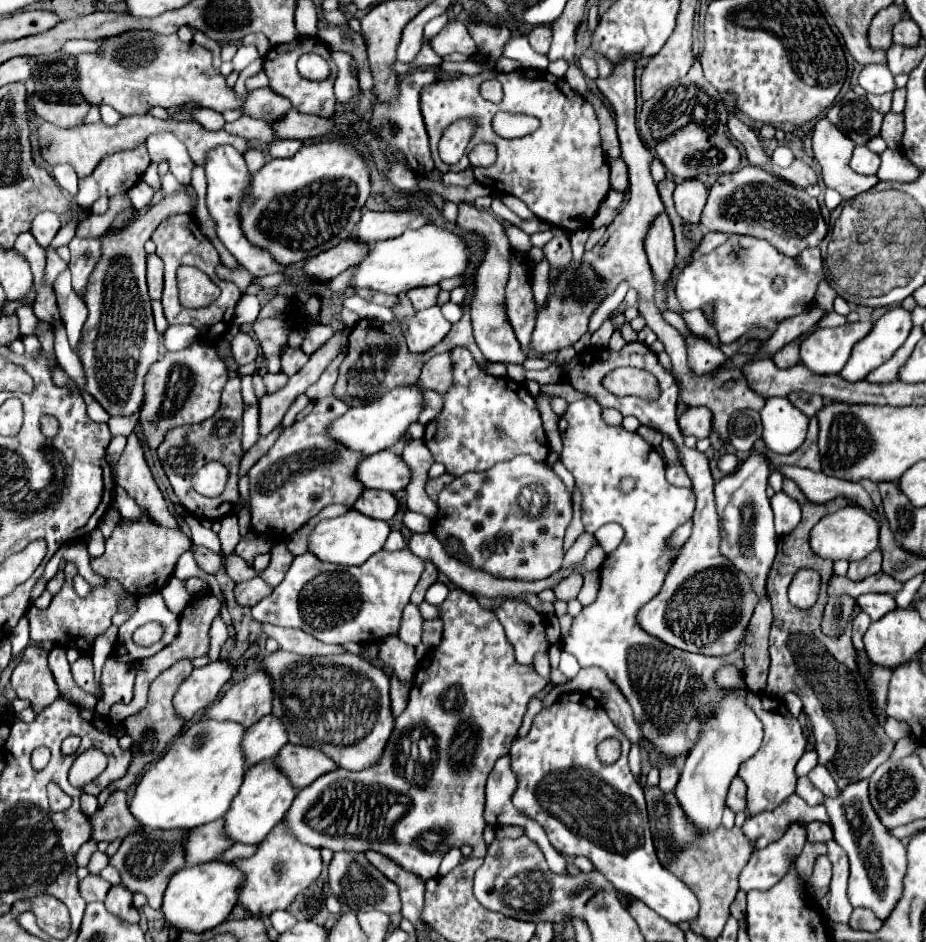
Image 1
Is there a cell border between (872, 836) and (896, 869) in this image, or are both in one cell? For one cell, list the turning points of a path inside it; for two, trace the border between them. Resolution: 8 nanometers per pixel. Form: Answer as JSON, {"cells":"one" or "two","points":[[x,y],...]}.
{"cells":"one","points":[[887,851]]}

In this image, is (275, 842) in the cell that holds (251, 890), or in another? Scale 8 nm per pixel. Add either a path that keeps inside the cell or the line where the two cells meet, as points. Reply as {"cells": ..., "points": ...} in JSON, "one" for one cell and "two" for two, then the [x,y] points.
{"cells":"one","points":[[261,866]]}

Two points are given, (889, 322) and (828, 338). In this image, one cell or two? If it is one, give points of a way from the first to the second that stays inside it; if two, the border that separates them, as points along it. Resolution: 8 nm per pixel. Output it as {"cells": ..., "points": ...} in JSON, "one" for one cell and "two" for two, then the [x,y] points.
{"cells":"two","points":[[840,374],[840,371],[842,371],[852,354],[854,345],[868,335],[873,323]]}

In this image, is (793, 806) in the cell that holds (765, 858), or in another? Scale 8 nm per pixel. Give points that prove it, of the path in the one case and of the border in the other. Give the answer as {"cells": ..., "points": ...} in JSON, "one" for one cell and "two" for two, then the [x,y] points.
{"cells":"two","points":[[755,850],[763,849],[774,841],[779,841],[792,823],[803,820],[807,822]]}

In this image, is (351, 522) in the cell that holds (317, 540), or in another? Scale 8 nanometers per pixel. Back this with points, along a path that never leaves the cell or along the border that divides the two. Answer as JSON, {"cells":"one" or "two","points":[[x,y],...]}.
{"cells":"one","points":[[335,532]]}

